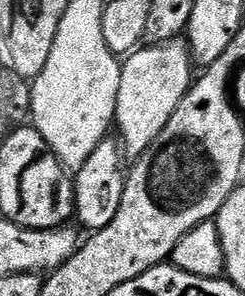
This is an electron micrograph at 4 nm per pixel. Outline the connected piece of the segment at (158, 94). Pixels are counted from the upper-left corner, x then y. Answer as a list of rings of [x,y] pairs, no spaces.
[[[183,40],[166,42],[160,46],[144,45],[134,54],[126,55],[122,63],[121,92],[117,92],[114,125],[117,127],[117,134],[119,130],[122,149],[128,155],[144,154],[153,140],[157,140],[165,124],[169,124],[183,97],[191,91],[191,66],[193,67],[191,47]]]

